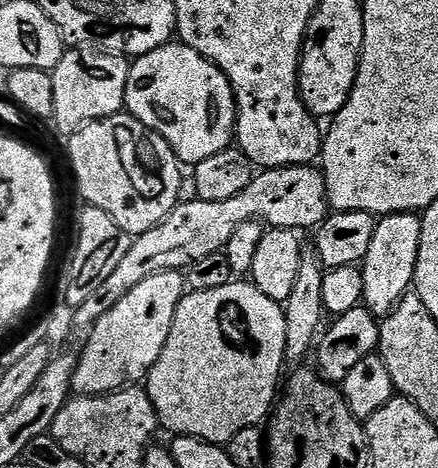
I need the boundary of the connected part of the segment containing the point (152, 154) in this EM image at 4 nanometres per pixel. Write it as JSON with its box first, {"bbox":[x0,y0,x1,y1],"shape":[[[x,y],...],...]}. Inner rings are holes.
{"bbox":[68,114,182,238],"shape":[[[121,114],[111,116],[105,120],[96,120],[93,124],[88,124],[78,132],[71,133],[68,144],[68,160],[72,163],[72,172],[76,175],[76,184],[80,187],[80,196],[84,199],[85,205],[97,208],[98,210],[106,210],[106,214],[110,214],[110,218],[114,218],[114,222],[118,222],[118,226],[122,226],[122,230],[126,230],[133,238],[141,236],[146,230],[150,230],[154,226],[158,226],[158,222],[162,222],[170,214],[170,210],[174,210],[180,203],[178,198],[178,186],[182,179],[182,165],[176,159],[176,151],[170,147],[157,132],[152,132],[143,124],[138,122],[132,116]]]}

